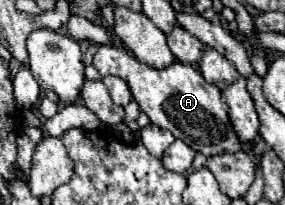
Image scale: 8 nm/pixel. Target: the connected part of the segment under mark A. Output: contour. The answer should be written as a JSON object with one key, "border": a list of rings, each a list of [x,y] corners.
{"border":[[[110,44],[98,46],[94,54],[94,68],[102,74],[114,74],[128,82],[132,96],[138,100],[140,110],[148,114],[150,122],[162,130],[170,130],[174,138],[186,142],[192,150],[204,154],[206,158],[216,154],[232,154],[242,150],[242,142],[236,138],[228,118],[228,104],[222,100],[220,90],[206,82],[198,68],[182,62],[174,62],[168,68],[156,70],[138,62],[128,50],[114,48]]]}

